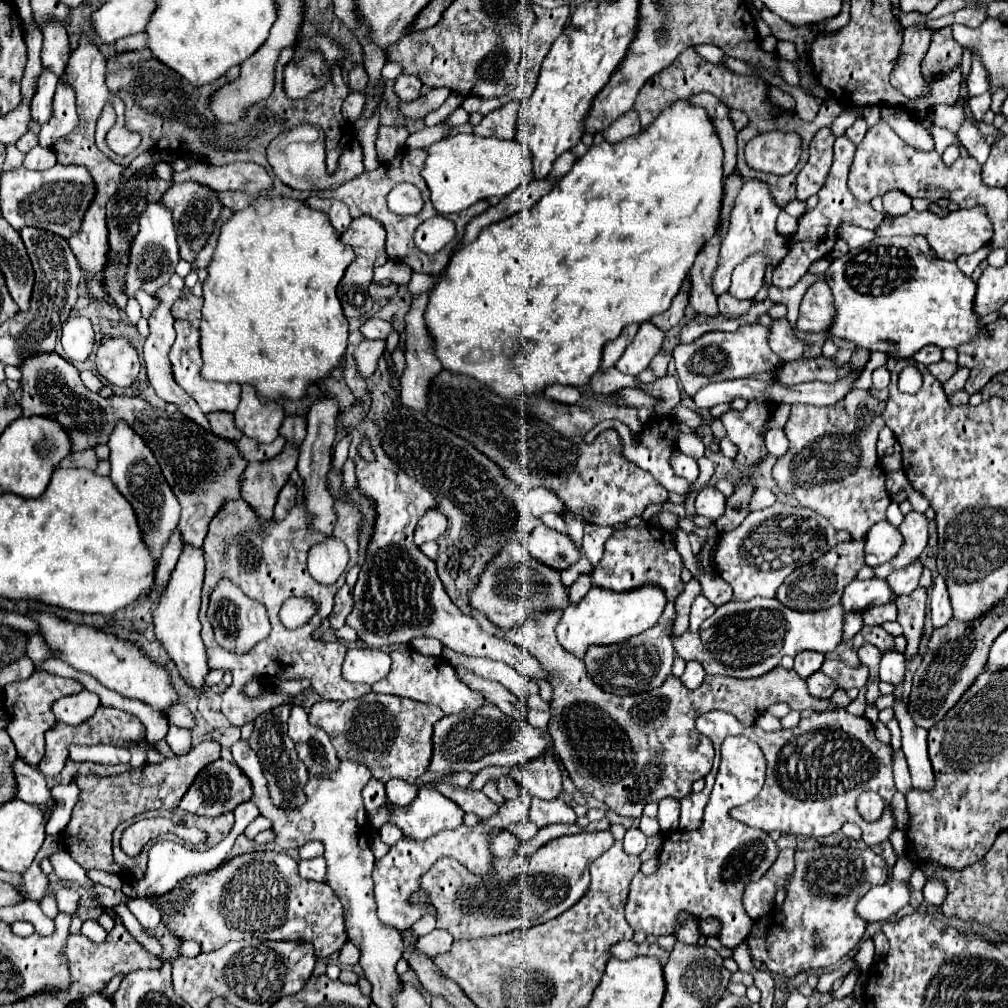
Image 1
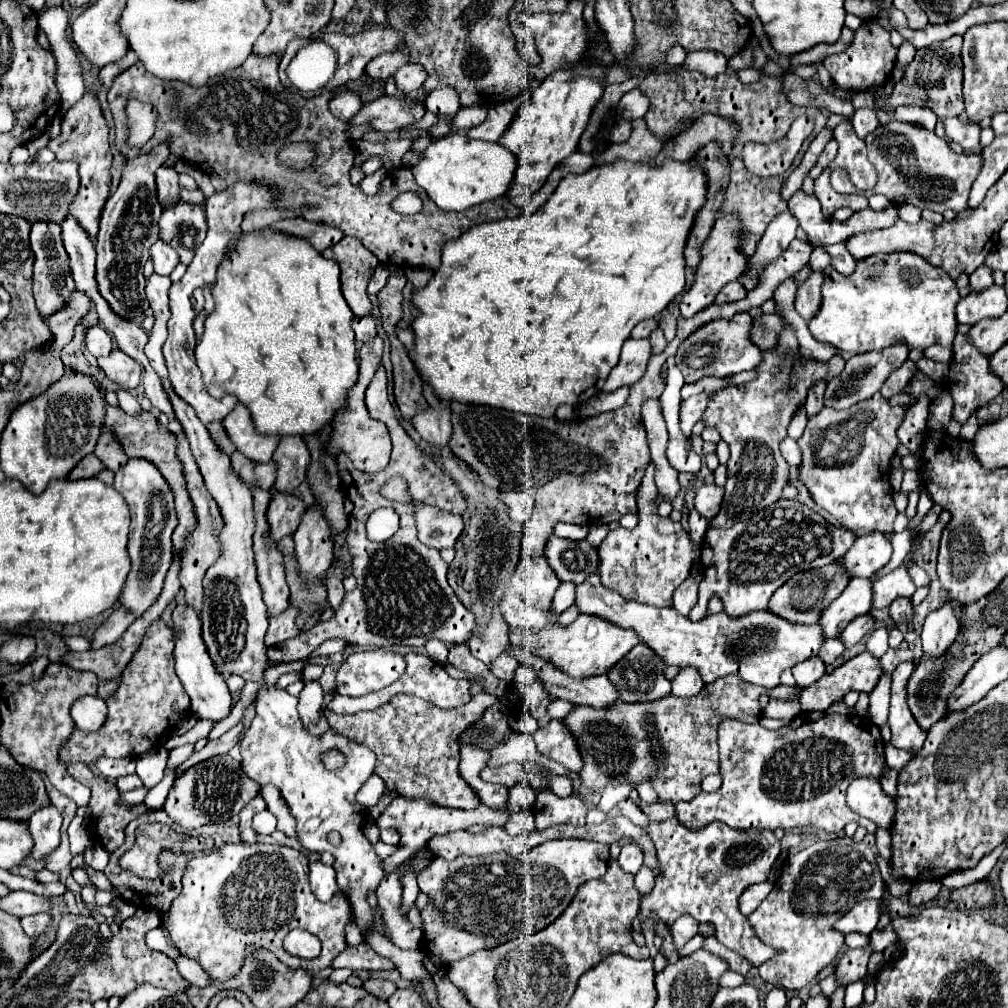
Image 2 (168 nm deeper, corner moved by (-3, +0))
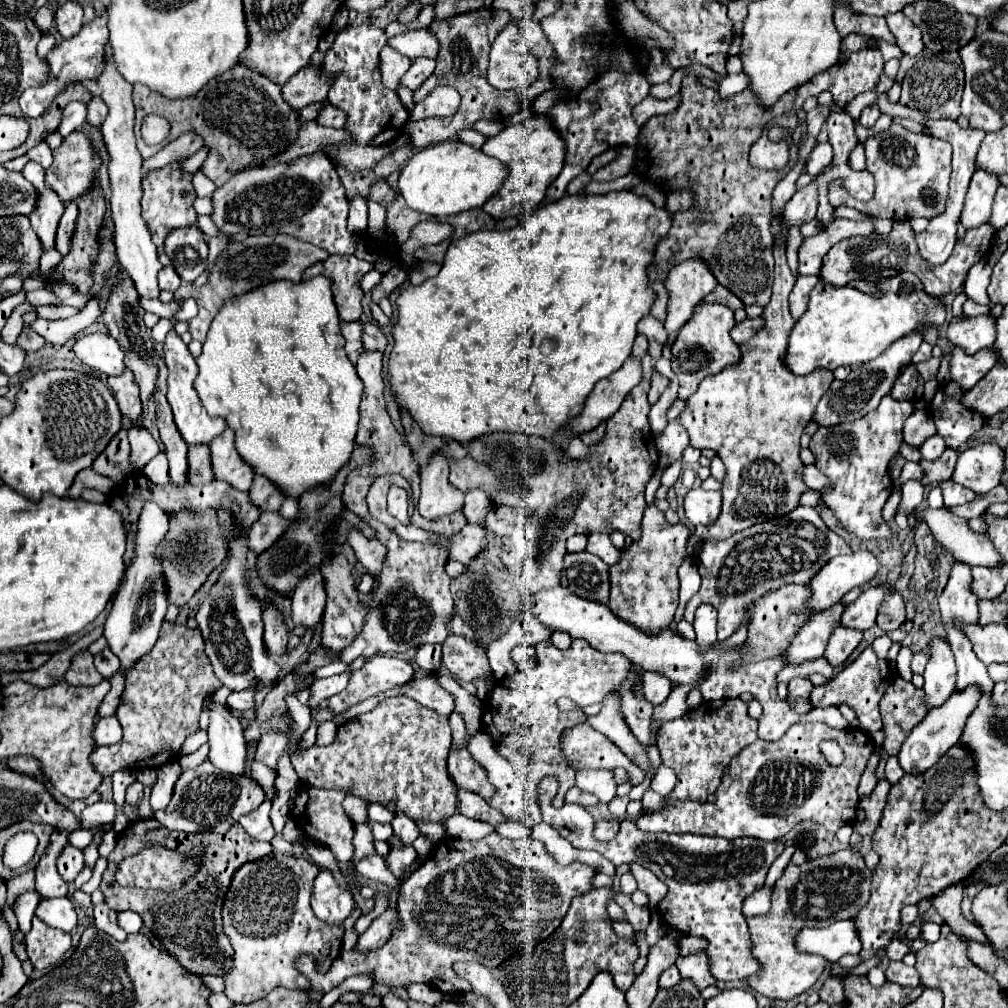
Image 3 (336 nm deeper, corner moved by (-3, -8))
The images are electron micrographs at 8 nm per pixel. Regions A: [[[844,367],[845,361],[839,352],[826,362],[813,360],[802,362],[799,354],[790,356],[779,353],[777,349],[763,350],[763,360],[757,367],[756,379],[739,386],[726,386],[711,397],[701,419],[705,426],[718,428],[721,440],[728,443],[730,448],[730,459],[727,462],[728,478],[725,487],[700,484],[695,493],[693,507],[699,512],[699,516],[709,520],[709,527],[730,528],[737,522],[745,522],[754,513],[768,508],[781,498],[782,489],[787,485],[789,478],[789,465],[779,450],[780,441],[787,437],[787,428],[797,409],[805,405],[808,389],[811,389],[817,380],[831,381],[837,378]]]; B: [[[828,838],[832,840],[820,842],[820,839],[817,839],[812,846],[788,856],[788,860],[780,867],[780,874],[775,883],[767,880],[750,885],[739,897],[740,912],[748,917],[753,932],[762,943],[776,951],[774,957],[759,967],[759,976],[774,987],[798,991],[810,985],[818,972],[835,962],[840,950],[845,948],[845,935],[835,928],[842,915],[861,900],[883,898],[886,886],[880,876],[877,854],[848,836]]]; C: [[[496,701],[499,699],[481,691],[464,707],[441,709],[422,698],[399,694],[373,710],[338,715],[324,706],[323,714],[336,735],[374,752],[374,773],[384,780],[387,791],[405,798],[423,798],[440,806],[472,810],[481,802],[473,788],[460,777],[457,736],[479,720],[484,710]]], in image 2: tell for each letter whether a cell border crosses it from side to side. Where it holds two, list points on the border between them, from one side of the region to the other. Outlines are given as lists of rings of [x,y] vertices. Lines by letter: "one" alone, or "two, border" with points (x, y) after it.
A: two, border (725, 487), (719, 510), (709, 520)
B: two, border (774, 883), (767, 896), (748, 916)
C: one

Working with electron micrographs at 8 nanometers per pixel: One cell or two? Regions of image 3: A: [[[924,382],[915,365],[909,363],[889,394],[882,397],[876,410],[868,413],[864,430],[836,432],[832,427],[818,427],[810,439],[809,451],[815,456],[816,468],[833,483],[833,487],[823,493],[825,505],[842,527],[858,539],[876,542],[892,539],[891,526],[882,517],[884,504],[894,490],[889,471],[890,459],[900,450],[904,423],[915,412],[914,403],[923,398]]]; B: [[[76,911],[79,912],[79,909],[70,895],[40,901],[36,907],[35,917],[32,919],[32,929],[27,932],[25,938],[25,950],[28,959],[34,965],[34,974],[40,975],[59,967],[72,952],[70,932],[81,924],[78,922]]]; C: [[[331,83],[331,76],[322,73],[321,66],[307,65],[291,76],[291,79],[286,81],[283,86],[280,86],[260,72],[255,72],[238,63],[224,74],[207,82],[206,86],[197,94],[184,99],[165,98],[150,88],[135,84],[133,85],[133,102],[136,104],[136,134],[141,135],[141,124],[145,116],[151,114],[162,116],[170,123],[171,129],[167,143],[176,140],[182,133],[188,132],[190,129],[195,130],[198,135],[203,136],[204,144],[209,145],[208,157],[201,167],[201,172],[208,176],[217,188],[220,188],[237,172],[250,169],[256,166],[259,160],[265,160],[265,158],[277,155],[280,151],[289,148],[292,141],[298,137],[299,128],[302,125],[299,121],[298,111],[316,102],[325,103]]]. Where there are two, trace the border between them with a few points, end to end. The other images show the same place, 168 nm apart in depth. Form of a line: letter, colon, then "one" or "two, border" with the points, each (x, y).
A: two, border (890, 392), (896, 399), (907, 400), (913, 403)
B: two, border (35, 917), (39, 916), (46, 923), (69, 933)
C: two, border (281, 86), (280, 97), (297, 111)

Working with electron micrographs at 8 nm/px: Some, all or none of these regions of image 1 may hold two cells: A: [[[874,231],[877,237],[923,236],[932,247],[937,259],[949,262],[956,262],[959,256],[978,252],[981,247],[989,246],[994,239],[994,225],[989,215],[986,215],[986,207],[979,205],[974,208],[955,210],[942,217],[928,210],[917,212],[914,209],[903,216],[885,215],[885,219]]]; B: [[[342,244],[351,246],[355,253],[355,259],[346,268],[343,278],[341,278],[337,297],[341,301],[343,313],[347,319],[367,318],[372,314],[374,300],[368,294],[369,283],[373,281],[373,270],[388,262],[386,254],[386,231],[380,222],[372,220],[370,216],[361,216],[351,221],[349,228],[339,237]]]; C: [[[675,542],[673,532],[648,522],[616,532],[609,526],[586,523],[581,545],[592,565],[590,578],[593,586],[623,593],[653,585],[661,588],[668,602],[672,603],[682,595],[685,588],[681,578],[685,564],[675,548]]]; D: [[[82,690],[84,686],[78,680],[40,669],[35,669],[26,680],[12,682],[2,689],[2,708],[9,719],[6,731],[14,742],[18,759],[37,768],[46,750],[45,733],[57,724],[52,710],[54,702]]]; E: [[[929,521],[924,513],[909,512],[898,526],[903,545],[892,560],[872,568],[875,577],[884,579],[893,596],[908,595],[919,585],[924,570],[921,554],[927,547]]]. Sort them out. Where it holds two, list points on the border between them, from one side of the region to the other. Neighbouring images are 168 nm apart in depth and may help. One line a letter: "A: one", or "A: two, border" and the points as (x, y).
A: one
B: one
C: two, border (613, 531), (604, 541), (603, 553), (598, 563), (592, 569)
D: one
E: two, border (919, 559), (913, 560), (902, 568), (894, 569), (883, 578)

